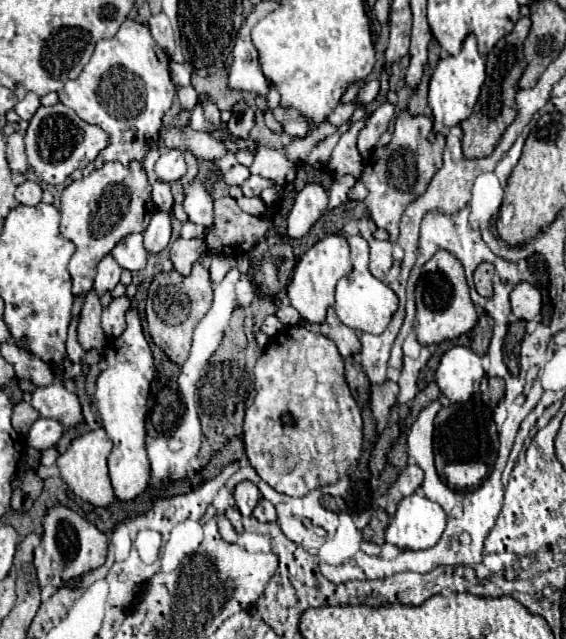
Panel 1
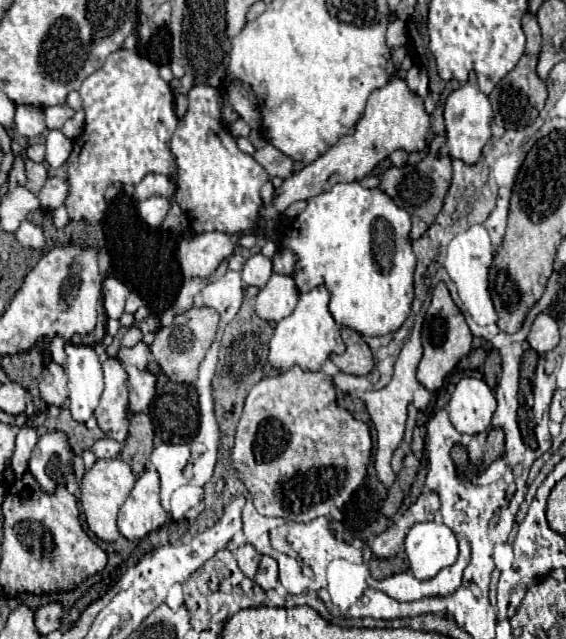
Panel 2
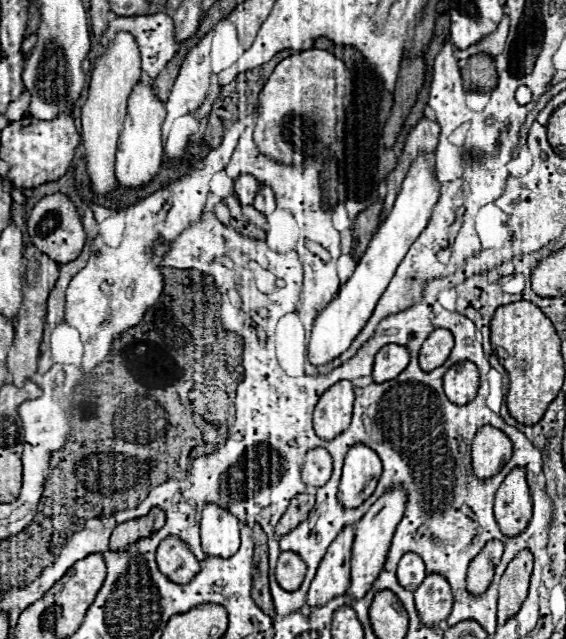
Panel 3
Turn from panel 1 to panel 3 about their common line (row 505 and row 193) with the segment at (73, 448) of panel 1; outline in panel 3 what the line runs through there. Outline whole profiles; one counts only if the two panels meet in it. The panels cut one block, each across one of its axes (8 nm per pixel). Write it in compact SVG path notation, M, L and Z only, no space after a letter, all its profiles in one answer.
M118 32L110 48L106 48L106 52L96 60L96 68L92 70L90 78L88 100L82 108L82 146L86 156L86 172L94 196L108 196L116 188L114 154L124 128L128 96L132 88L140 82L140 74L140 54L134 36L128 32Z

